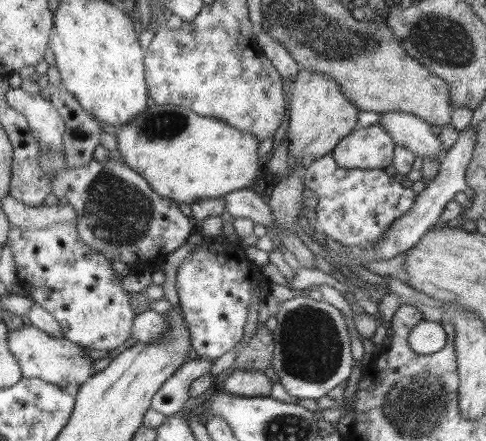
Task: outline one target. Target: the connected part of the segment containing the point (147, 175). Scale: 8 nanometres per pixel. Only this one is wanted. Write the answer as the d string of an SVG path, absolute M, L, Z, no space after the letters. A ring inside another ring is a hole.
M150 102L146 110L136 114L128 124L116 130L118 150L123 162L135 170L164 198L181 204L224 197L231 192L246 189L260 175L264 161L258 157L258 139L250 132L240 131L214 117L202 117L182 105L158 105Z

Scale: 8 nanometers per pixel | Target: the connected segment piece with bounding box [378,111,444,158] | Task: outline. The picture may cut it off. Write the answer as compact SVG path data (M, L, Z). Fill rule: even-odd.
M404 112L380 113L380 125L398 146L412 150L420 158L439 158L443 154L440 139L421 118Z

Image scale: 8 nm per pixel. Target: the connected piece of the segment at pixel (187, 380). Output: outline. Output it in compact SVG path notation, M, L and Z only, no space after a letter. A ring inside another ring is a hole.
M198 356L187 360L166 380L151 400L151 408L168 416L181 415L184 404L191 397L190 385L194 380L210 373L214 359Z

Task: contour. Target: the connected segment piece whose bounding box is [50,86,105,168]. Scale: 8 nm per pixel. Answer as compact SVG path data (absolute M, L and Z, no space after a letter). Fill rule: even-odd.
M50 86L50 92L50 101L66 124L66 131L62 133L66 164L70 168L84 166L93 160L94 150L100 146L105 130L66 88Z

